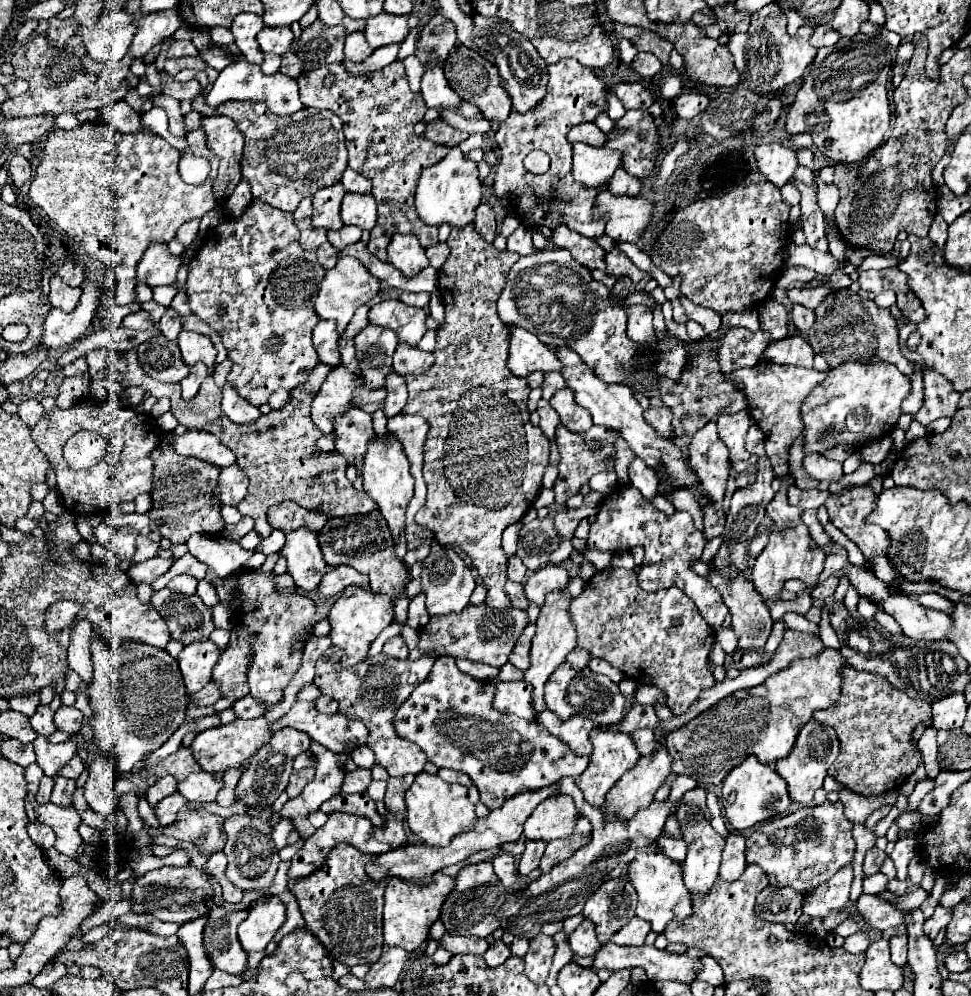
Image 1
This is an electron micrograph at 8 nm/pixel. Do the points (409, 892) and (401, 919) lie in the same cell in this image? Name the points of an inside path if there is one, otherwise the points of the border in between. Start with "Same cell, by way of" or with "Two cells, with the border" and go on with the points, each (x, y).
Same cell, by way of (407, 906)

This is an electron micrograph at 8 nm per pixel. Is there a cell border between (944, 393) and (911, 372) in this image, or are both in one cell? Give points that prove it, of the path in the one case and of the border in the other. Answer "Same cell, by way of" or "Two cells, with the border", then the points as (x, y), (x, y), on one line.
Two cells, with the border (914, 416), (918, 413), (918, 410), (921, 409), (922, 402), (924, 401), (924, 385), (922, 373)

